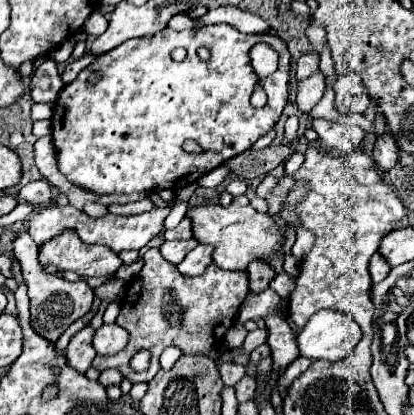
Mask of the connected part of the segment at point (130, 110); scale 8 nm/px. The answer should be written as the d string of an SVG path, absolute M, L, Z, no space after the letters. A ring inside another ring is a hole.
M230 24L182 32L166 28L154 36L124 42L84 68L78 78L60 92L56 112L52 116L52 138L58 150L58 168L70 182L96 194L184 188L198 182L204 174L218 168L226 160L250 150L252 144L278 122L288 98L288 70L290 54L284 40L270 34L242 34ZM258 42L268 42L268 46L278 52L278 70L266 78L260 78L250 64L250 48ZM178 46L186 48L190 54L182 62L174 62L170 58L170 52ZM200 46L210 50L208 60L200 60L196 56ZM98 66L102 66L102 80L88 84L88 76ZM256 86L262 86L268 96L268 104L264 108L252 108L250 104L250 96ZM186 140L196 140L202 152L184 152L182 144Z

